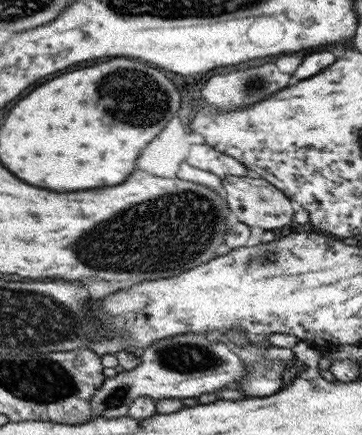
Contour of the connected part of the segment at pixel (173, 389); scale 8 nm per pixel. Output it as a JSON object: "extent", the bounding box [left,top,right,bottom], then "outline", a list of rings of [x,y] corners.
{"extent":[90,333,245,419],"outline":[[[184,333],[162,341],[154,341],[144,350],[142,361],[132,370],[124,370],[114,378],[107,378],[98,389],[90,404],[93,417],[108,419],[127,415],[130,404],[138,397],[150,397],[156,403],[166,400],[182,400],[198,397],[203,393],[216,393],[223,387],[238,387],[237,383],[245,377],[242,359],[230,351],[226,341],[211,342],[206,335]]]}

